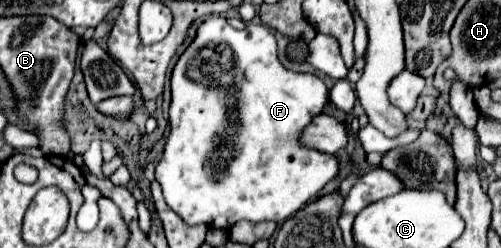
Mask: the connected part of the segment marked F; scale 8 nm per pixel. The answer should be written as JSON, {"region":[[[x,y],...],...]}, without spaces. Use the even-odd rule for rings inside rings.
{"region":[[[224,16],[208,18],[198,28],[194,42],[184,50],[172,72],[170,134],[166,136],[164,156],[156,166],[156,180],[164,190],[168,206],[188,226],[204,224],[222,232],[228,232],[240,220],[272,220],[280,224],[296,214],[330,180],[338,176],[338,160],[334,154],[308,148],[300,142],[302,132],[312,122],[312,118],[322,114],[326,100],[328,86],[322,78],[308,72],[294,72],[282,66],[276,52],[276,38],[268,26],[250,22],[244,30],[234,30]],[[224,98],[230,106],[232,126],[236,108],[240,108],[240,128],[232,132],[232,146],[236,148],[236,156],[232,158],[226,158],[226,138],[230,136],[220,134],[224,128],[228,128],[228,108],[224,108]]]}

